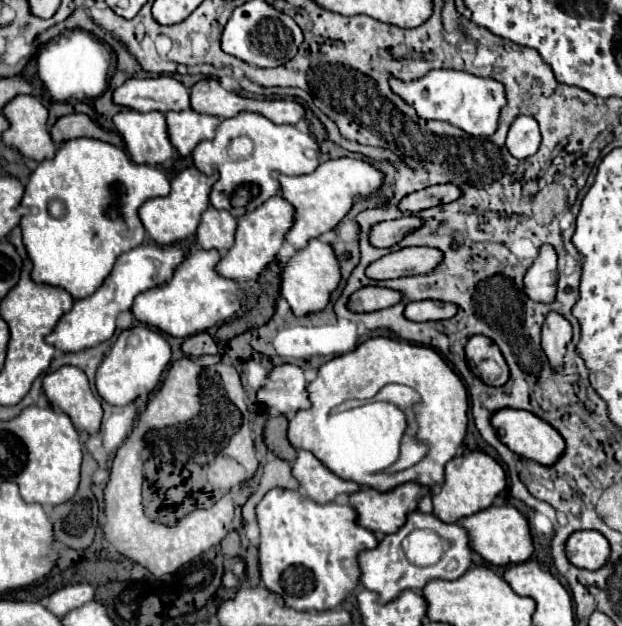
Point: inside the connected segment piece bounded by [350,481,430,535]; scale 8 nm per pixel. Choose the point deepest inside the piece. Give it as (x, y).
(384, 513)

